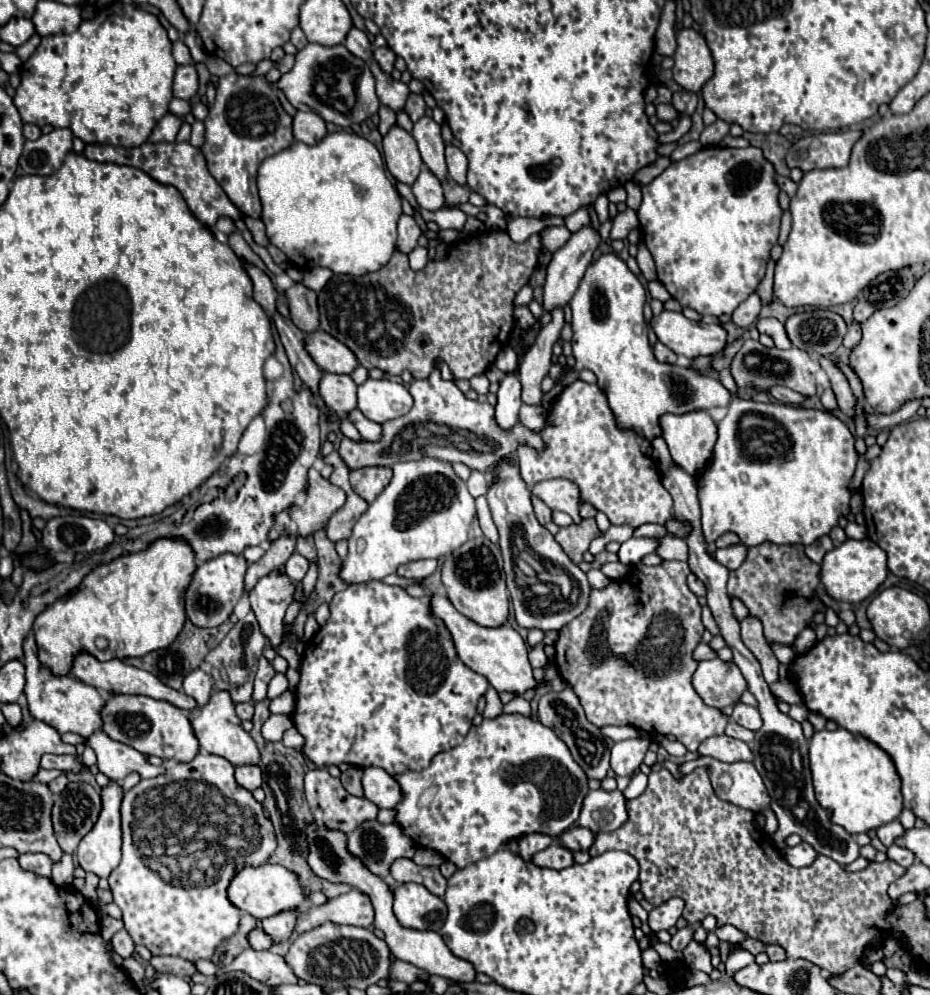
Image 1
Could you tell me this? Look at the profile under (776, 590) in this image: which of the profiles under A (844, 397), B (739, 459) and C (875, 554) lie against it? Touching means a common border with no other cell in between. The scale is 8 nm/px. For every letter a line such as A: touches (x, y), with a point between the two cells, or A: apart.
A: apart
B: touches (777, 544)
C: touches (819, 575)

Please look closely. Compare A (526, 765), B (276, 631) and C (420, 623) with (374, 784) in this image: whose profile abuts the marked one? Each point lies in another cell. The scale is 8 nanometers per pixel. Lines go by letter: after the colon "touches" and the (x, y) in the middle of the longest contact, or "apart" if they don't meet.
A: touches (400, 790)
B: apart
C: touches (379, 767)

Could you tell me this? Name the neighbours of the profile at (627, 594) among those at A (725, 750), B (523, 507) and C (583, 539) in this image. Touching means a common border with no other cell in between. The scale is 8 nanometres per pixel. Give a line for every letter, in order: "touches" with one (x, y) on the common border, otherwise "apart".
A: touches (709, 737)
B: touches (580, 614)
C: apart

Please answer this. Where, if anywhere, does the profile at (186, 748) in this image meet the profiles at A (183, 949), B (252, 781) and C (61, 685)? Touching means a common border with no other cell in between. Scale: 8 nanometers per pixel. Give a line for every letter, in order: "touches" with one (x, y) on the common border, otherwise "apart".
A: touches (184, 762)
B: apart
C: touches (101, 714)

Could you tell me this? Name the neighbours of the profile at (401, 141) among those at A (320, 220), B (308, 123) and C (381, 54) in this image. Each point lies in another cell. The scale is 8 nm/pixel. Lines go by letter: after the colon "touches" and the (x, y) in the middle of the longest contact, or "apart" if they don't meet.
A: touches (385, 166)
B: apart
C: apart

